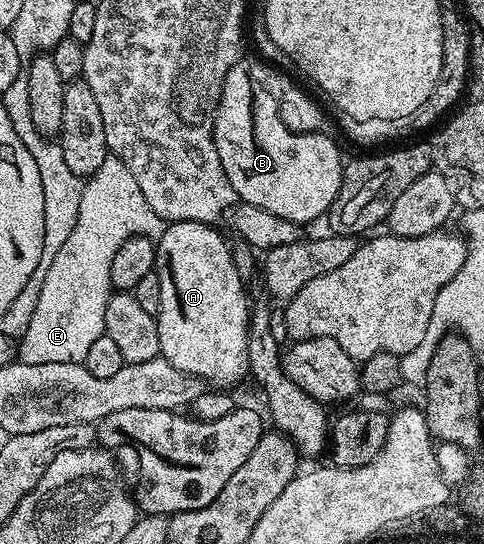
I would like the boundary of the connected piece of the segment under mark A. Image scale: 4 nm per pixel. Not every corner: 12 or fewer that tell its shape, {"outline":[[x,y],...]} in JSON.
{"outline":[[205,222],[155,247],[161,357],[248,377],[245,279]]}

